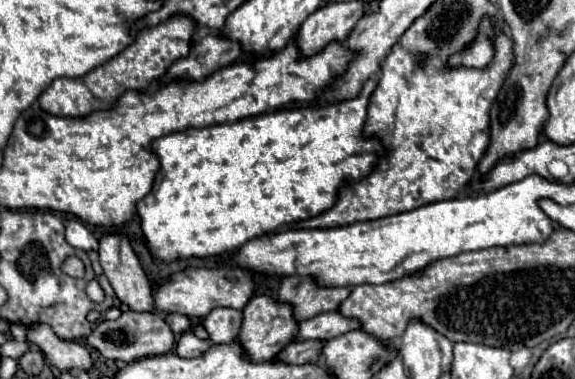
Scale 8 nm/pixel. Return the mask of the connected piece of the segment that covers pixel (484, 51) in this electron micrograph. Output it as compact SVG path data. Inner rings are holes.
M486 16L480 24L480 34L478 38L464 50L464 52L458 52L450 58L450 66L472 66L472 68L484 68L490 64L492 56L494 56L494 48L492 48L492 22L490 18Z

